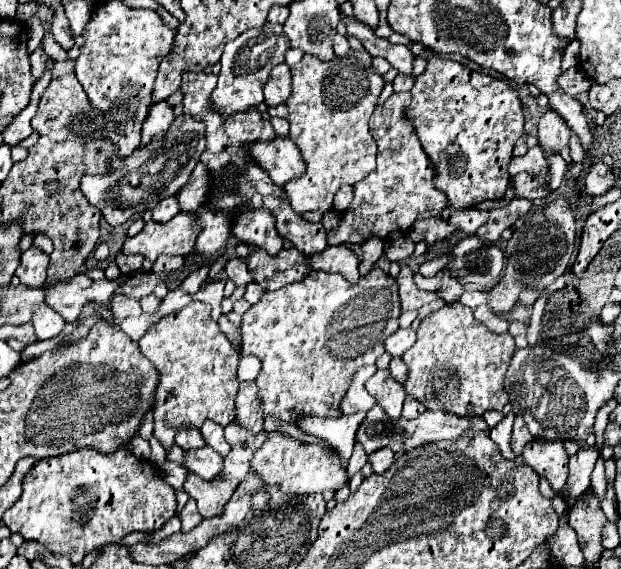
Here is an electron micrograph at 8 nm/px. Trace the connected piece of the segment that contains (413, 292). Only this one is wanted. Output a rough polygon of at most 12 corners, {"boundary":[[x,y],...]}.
{"boundary":[[407,266],[395,278],[401,312],[419,310],[437,300],[437,294],[415,286]]}

